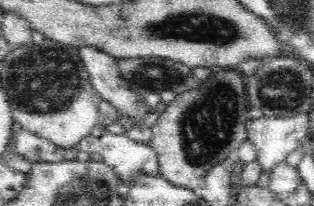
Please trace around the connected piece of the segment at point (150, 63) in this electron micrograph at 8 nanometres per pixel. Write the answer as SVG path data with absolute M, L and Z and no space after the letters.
M159 56L116 59L119 73L127 87L135 93L157 93L173 90L175 94L196 86L187 66Z

